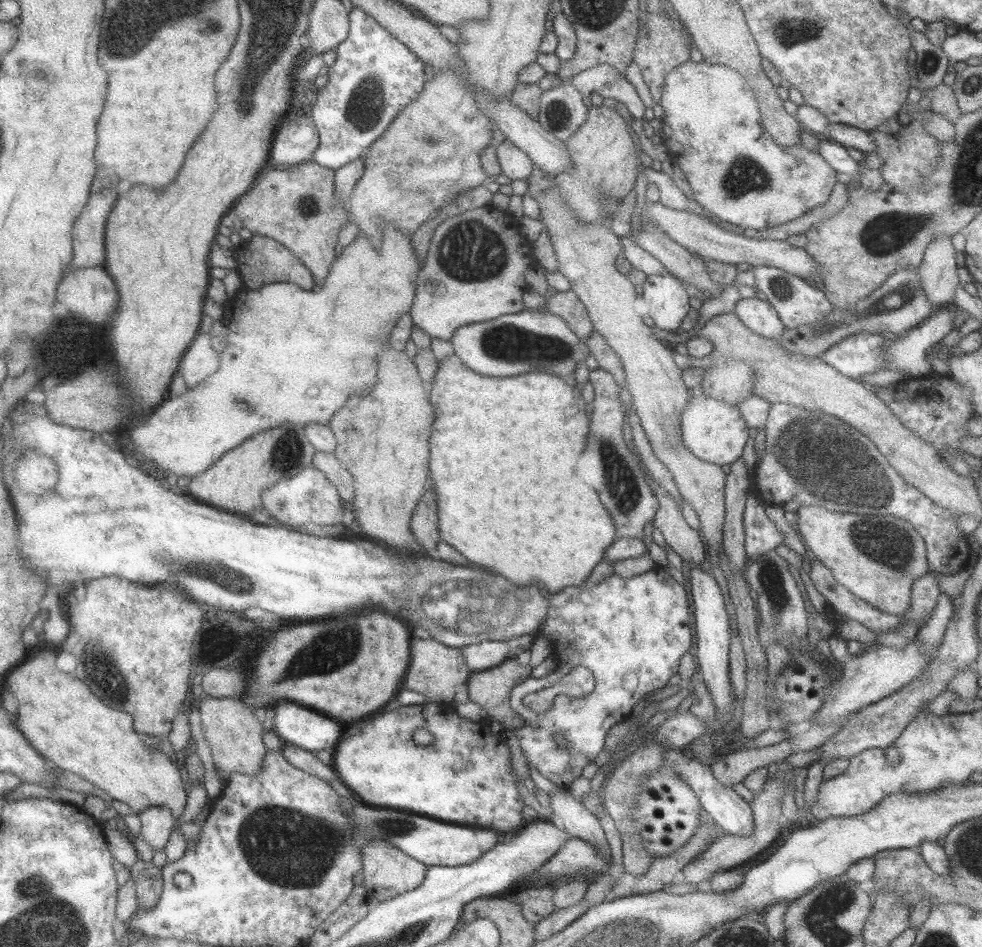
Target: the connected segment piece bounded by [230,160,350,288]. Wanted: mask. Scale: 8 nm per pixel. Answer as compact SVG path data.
M312 160L261 174L254 180L251 188L231 206L230 214L236 216L243 228L251 234L267 236L287 248L312 274L315 288L323 287L325 277L336 258L334 248L337 245L339 228L350 221L347 205L334 200L334 171Z

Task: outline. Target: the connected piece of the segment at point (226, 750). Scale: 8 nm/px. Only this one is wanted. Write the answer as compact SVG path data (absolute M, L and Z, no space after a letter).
M202 694L197 704L201 714L203 738L209 744L215 769L229 775L237 772L245 776L257 776L263 770L262 758L268 750L262 743L265 731L254 716L254 712L245 704L241 704L239 699L234 699L232 695L214 697Z

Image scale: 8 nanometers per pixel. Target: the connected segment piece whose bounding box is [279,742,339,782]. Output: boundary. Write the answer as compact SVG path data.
M282 742L282 750L279 752L283 755L283 758L287 759L287 762L290 762L291 766L300 769L302 772L311 774L327 782L330 780L339 780L332 766L322 764L322 762L315 757L315 754L311 752L285 742Z

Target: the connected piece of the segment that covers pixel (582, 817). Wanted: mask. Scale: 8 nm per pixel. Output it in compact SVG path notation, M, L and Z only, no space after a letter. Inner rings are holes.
M557 788L549 795L549 805L552 811L550 820L556 822L570 837L581 838L595 846L599 854L610 861L610 849L597 817L591 814L582 803L575 801L571 794Z

